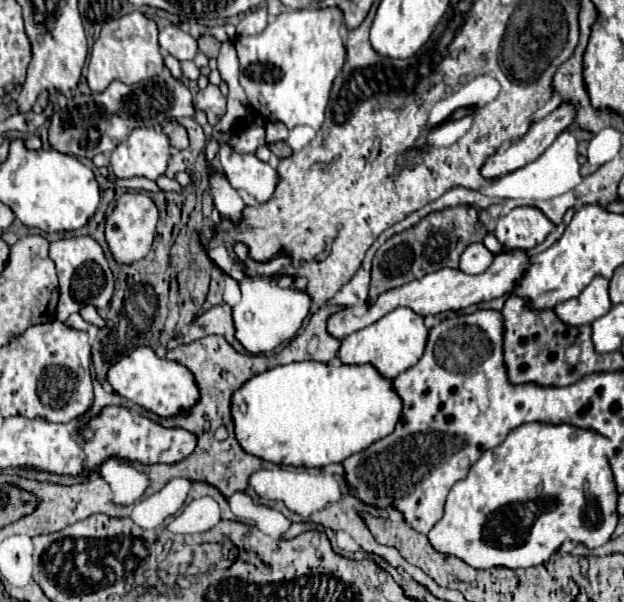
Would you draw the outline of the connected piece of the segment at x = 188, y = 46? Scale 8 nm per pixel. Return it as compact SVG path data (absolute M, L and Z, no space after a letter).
M168 25L166 29L160 31L160 47L166 49L170 55L174 55L178 61L194 59L196 51L198 51L196 39L190 33L186 33L174 25Z

